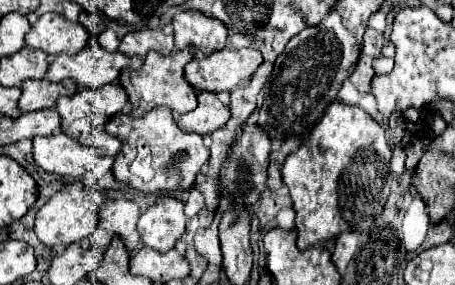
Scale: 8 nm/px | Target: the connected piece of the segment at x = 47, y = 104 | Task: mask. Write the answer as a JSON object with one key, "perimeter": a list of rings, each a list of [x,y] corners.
{"perimeter":[[[41,79],[41,81],[23,81],[21,91],[23,95],[19,99],[19,109],[27,113],[55,107],[55,101],[61,95],[73,95],[77,91],[77,85],[71,81],[71,85],[67,87],[65,83],[49,83],[47,79]]]}

